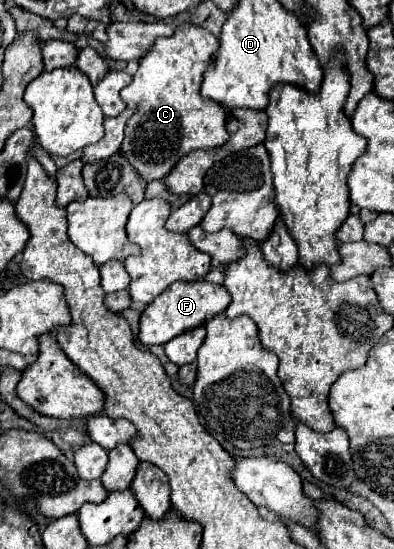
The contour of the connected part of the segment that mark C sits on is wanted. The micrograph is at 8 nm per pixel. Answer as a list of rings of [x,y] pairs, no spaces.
[[[180,23],[170,37],[158,37],[154,41],[154,45],[140,57],[138,61],[140,67],[134,73],[132,83],[120,91],[124,103],[130,109],[134,109],[134,115],[126,123],[126,137],[122,143],[122,151],[144,181],[162,179],[176,165],[176,161],[190,151],[218,147],[224,145],[224,141],[228,141],[224,109],[220,109],[220,103],[204,99],[200,95],[200,81],[212,53],[216,51],[216,45],[218,39],[210,31],[194,23]]]

